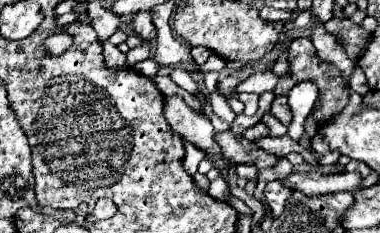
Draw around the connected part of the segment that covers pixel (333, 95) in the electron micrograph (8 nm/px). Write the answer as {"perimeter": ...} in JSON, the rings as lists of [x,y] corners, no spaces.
{"perimeter":[[[308,37],[304,39],[296,39],[290,43],[288,47],[288,73],[280,77],[278,85],[274,87],[274,95],[280,97],[280,95],[288,95],[288,91],[292,89],[292,85],[296,85],[296,81],[312,81],[316,87],[318,87],[318,97],[320,97],[320,103],[314,107],[312,111],[312,117],[316,121],[316,125],[324,125],[330,117],[334,117],[336,113],[340,113],[346,105],[348,105],[348,93],[344,91],[344,83],[342,83],[342,77],[340,77],[340,71],[336,67],[332,67],[330,63],[326,61],[320,61],[318,55],[316,55],[316,49],[314,45],[310,43]]]}

